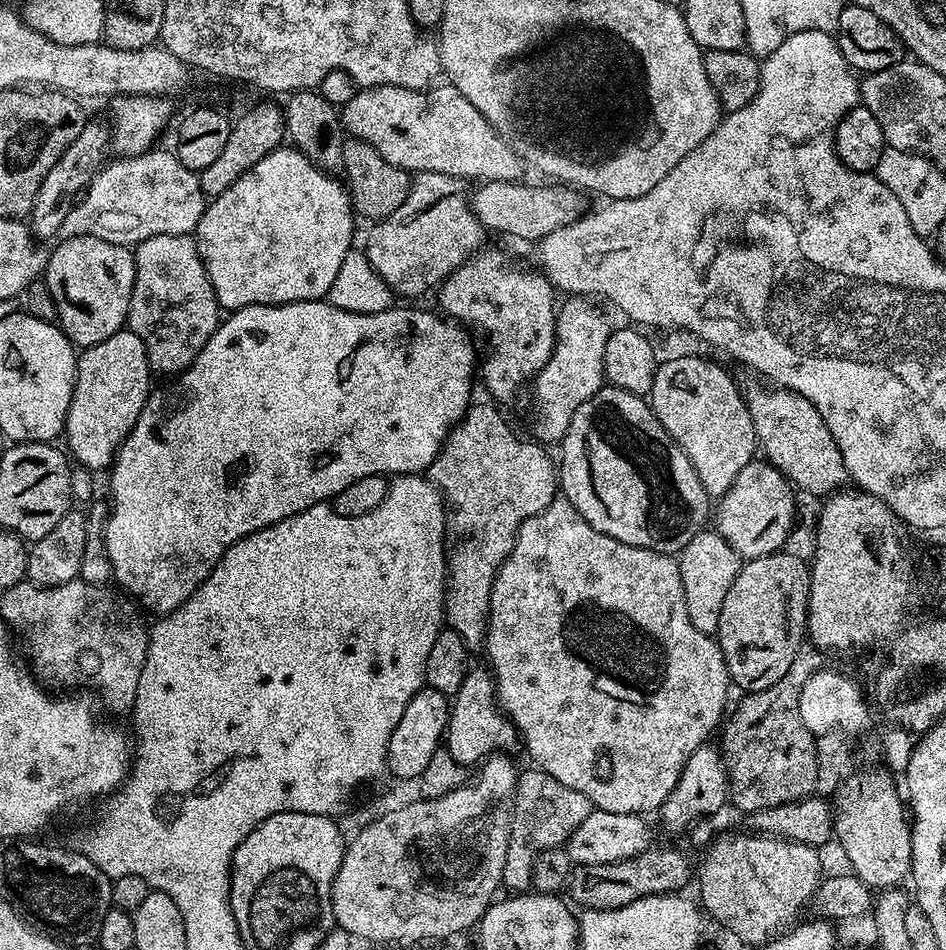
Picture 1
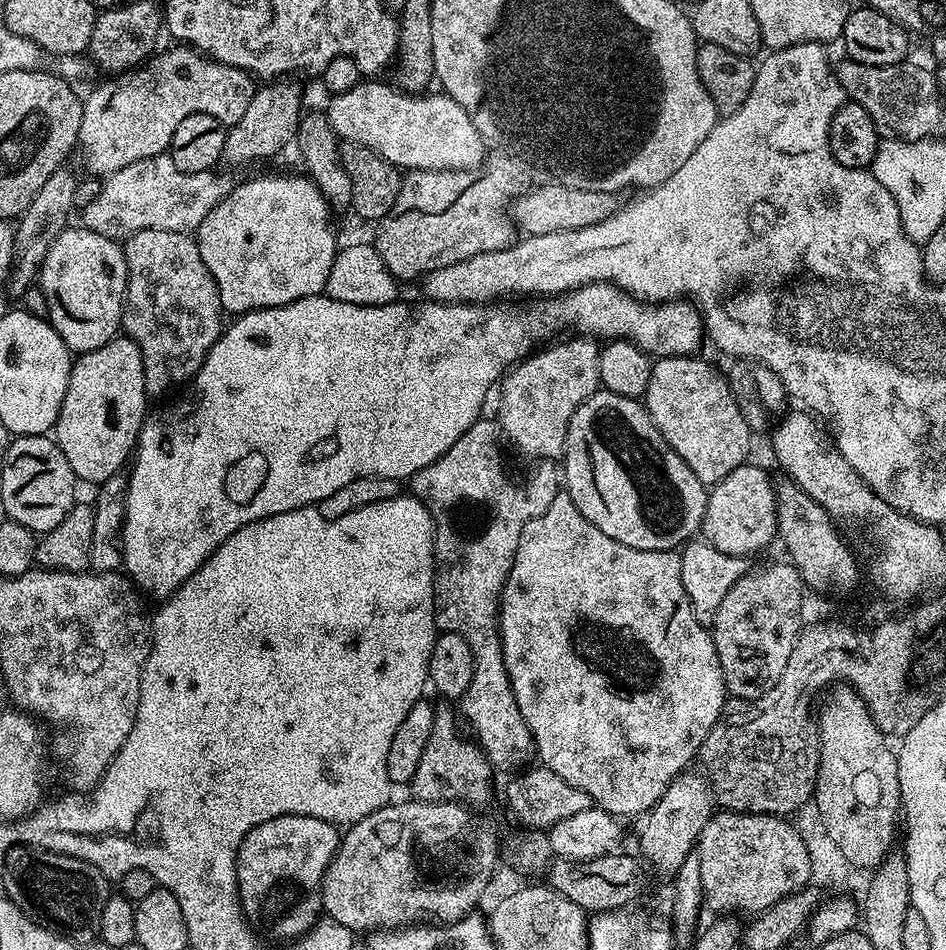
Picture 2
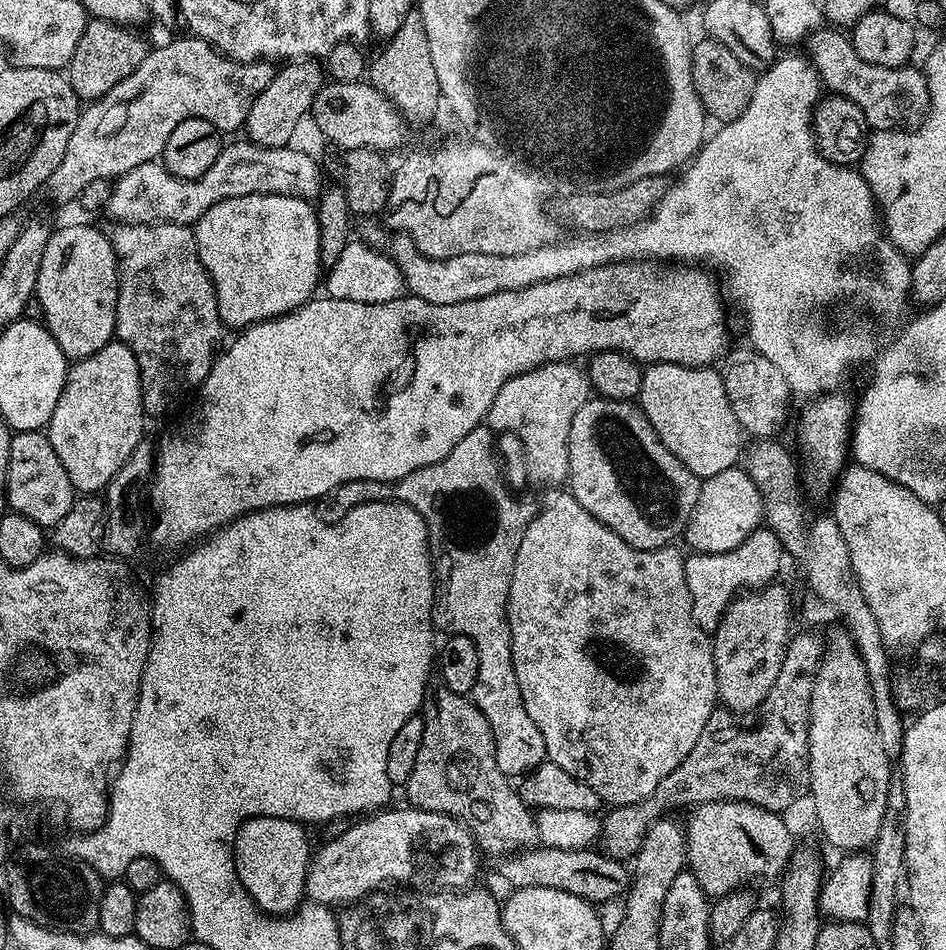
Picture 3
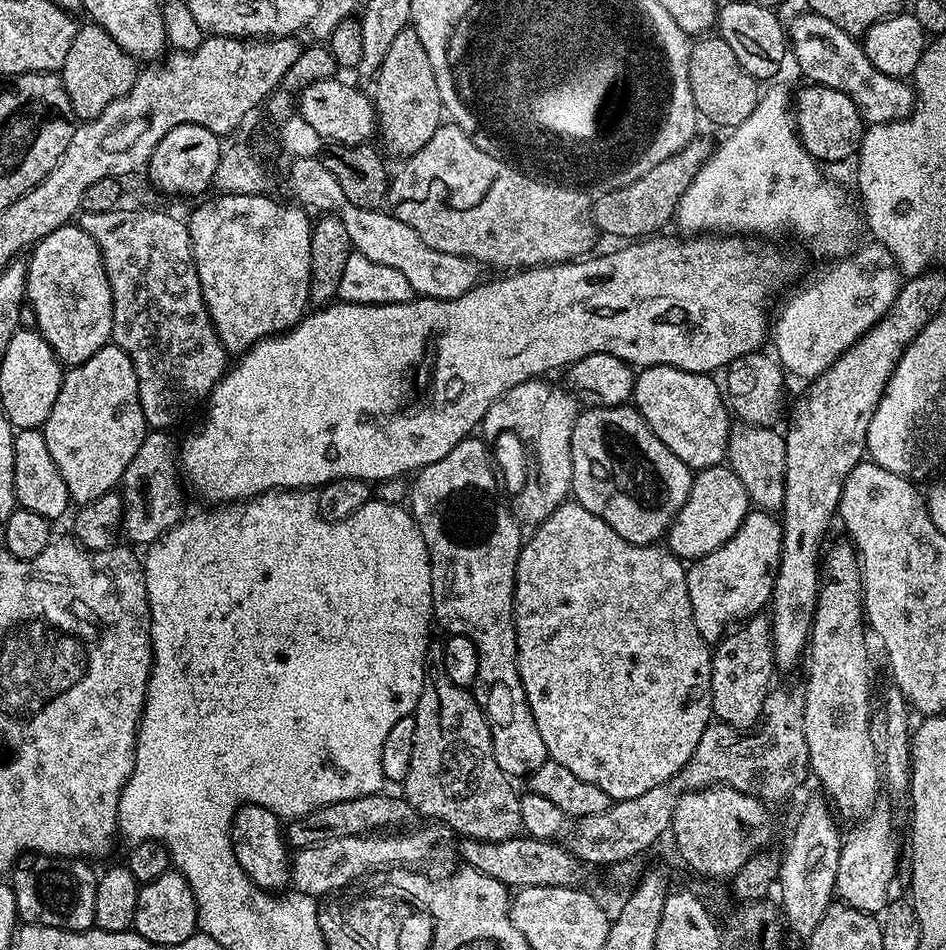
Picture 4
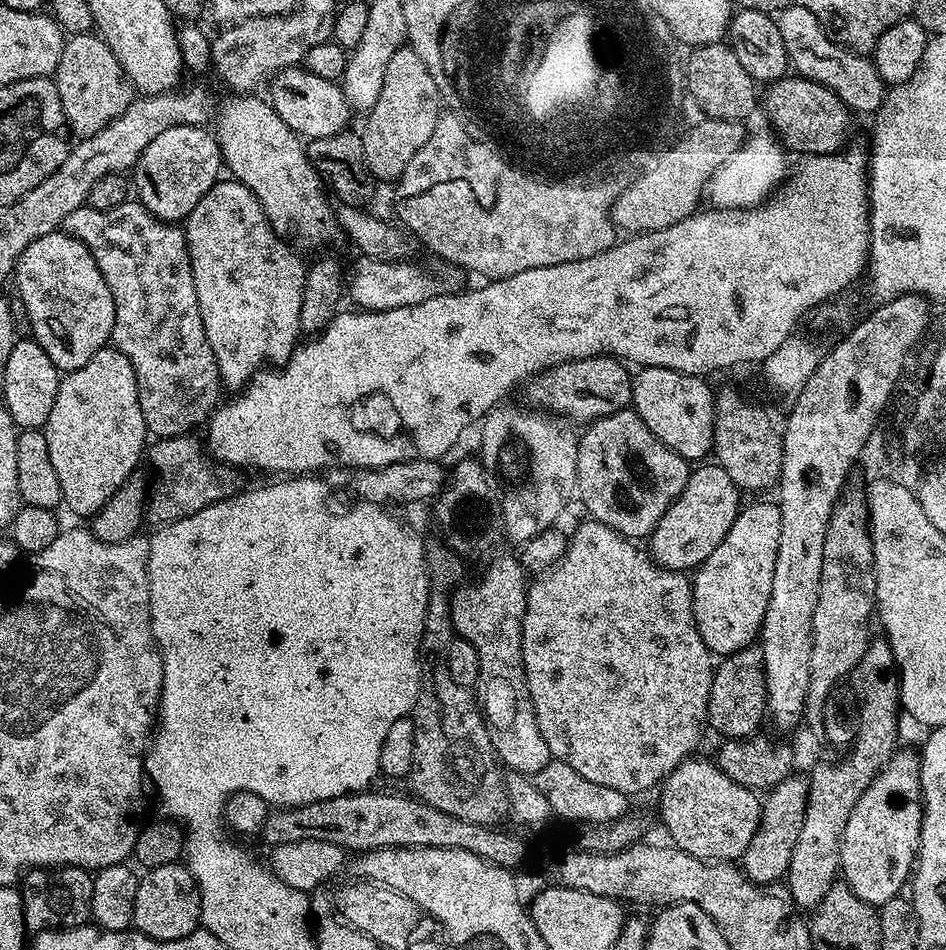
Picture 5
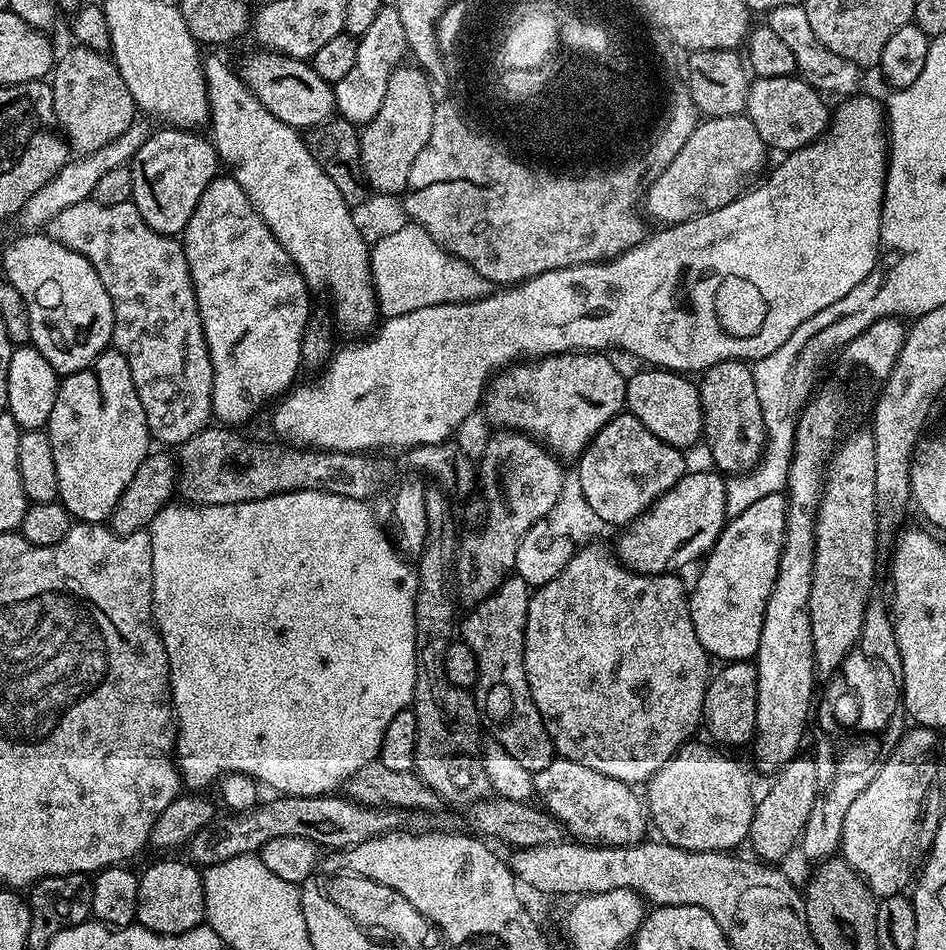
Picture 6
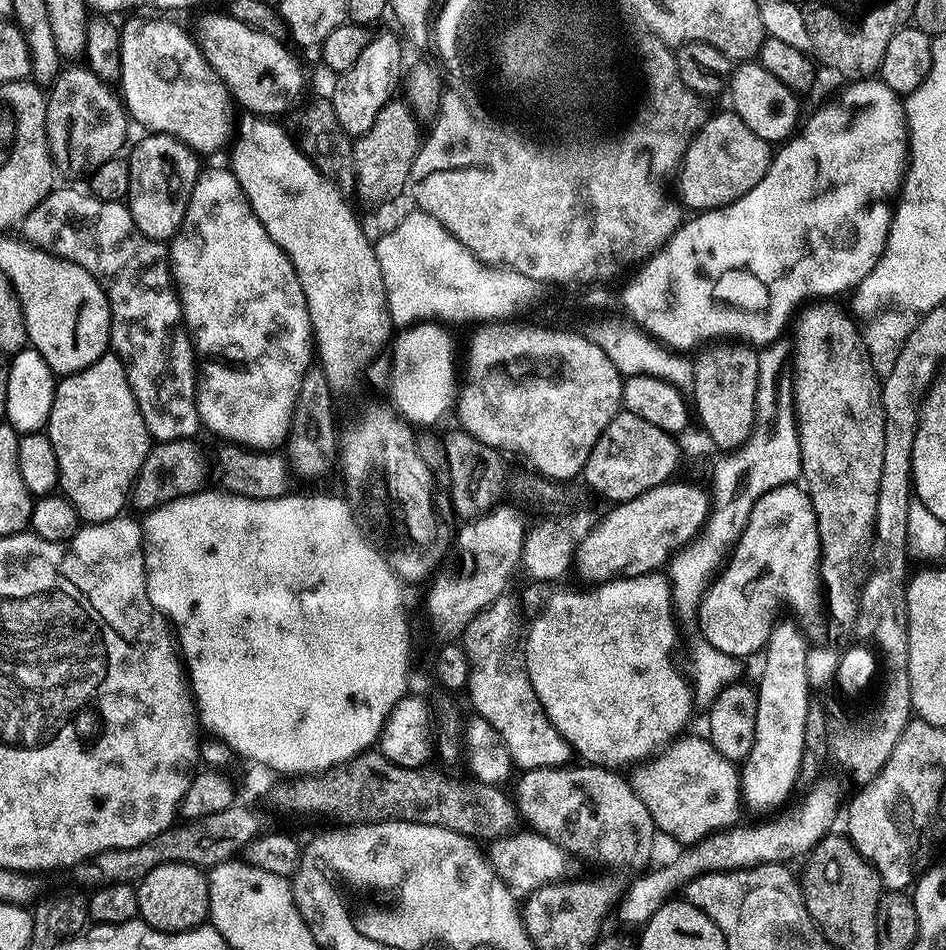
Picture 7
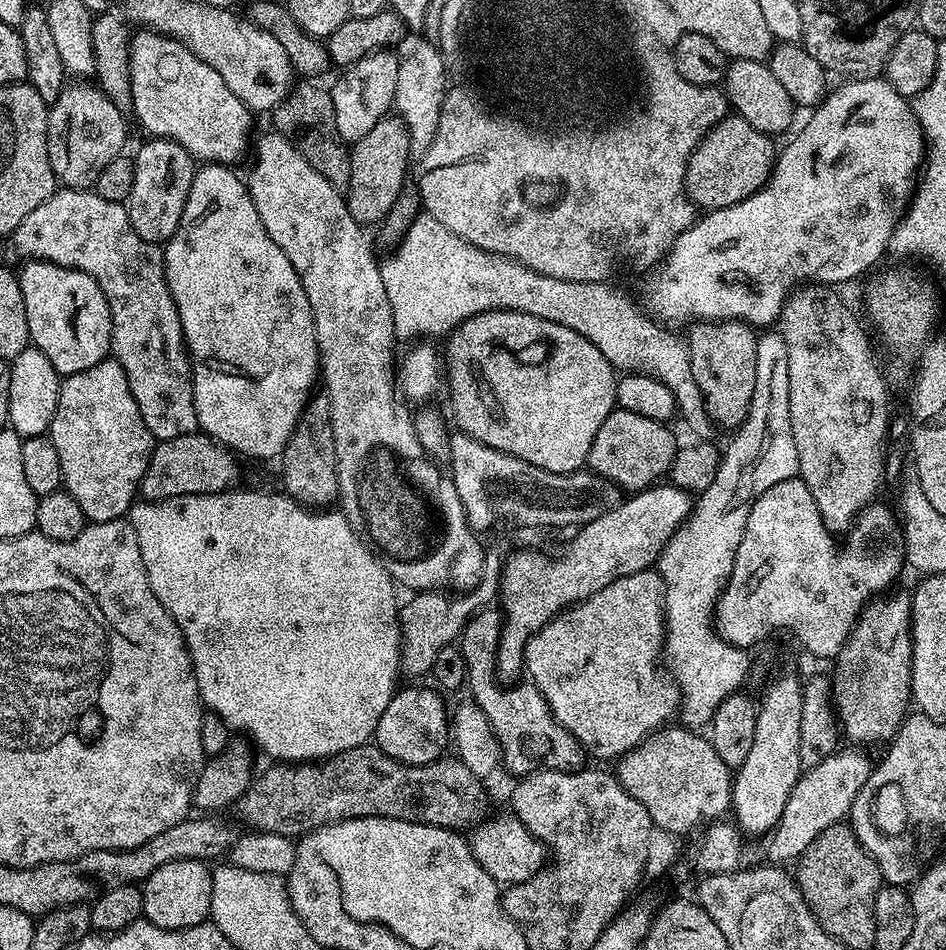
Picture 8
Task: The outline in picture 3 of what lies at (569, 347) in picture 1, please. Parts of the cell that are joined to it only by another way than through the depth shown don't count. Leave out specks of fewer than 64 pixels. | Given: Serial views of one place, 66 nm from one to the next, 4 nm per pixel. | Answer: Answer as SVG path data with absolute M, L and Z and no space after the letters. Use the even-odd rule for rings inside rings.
M559 360L518 374L494 394L494 402L486 417L493 433L513 432L524 447L528 468L540 484L563 485L570 466L570 422L574 414L590 399L588 373L576 362Z

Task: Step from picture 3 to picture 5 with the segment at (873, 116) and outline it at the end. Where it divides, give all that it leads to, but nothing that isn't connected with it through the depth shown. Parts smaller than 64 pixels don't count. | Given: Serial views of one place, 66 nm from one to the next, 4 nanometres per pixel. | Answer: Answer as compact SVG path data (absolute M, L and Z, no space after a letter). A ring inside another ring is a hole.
M794 2L788 8L781 8L775 21L786 46L789 65L799 75L834 90L834 94L838 94L838 98L842 98L844 105L853 113L879 112L886 85L867 55L851 52L843 44L837 44L803 3Z

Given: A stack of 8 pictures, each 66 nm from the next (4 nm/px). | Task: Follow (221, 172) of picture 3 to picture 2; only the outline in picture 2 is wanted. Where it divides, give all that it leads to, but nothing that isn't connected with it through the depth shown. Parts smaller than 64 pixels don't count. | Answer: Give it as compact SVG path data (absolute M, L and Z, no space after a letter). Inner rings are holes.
M161 154L142 158L138 162L130 162L130 166L122 166L122 170L112 173L101 183L98 198L90 202L82 210L83 227L94 230L98 234L108 236L117 242L134 235L138 230L174 230L175 232L195 233L196 228L226 198L231 194L234 180L223 176L220 170L209 170L207 172L183 172L174 166L171 155Z

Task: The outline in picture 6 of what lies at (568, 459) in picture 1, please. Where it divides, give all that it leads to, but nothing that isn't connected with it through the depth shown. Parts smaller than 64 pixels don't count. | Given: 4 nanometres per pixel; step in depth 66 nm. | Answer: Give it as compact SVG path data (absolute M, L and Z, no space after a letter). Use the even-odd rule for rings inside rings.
M630 414L614 417L578 457L578 473L582 494L598 518L605 525L627 526L637 520L658 498L665 496L684 476L685 453L681 449L662 442L638 418Z

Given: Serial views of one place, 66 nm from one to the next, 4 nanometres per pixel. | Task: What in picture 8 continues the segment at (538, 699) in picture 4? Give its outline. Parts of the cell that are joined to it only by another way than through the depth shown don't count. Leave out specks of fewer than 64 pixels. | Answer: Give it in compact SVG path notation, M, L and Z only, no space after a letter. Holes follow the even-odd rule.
M649 570L630 574L629 576L619 576L610 586L598 590L590 598L573 604L559 612L557 616L546 626L538 629L524 651L524 672L529 676L531 683L536 685L544 700L548 704L548 709L552 711L552 716L560 725L565 728L574 739L580 743L581 749L593 752L600 760L615 761L621 756L625 756L631 748L637 748L638 745L647 740L649 736L661 731L669 723L668 720L673 715L677 715L680 706L680 690L671 679L660 677L660 668L662 672L662 653L664 651L664 580L659 571Z

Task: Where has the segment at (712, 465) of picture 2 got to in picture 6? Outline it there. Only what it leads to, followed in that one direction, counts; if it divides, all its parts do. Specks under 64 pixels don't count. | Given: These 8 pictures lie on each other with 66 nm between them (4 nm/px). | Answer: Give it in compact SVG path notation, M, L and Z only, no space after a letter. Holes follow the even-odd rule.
M648 366L643 370L645 372L636 372L627 377L624 402L630 415L638 418L638 422L642 422L650 434L675 448L688 450L691 444L701 443L704 415L697 381L678 372L669 372L666 368Z

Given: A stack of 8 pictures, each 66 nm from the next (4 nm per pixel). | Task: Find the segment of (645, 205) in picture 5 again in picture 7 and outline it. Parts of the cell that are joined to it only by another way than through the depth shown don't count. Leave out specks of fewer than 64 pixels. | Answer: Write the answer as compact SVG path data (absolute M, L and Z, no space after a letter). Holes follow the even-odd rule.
M725 110L717 116L709 115L680 162L680 200L696 214L726 206L762 182L762 174L766 174L773 155L768 141L758 138L735 112Z

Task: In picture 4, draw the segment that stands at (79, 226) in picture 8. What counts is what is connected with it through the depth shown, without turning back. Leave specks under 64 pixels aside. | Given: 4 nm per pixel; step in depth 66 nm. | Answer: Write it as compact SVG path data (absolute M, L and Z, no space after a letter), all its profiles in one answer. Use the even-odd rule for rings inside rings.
M127 206L106 214L80 212L78 223L90 238L94 238L94 242L98 242L106 266L112 287L111 343L119 346L134 366L144 423L152 430L171 429L171 424L178 423L195 404L203 405L207 401L230 364L230 354L222 346L202 298L188 225L181 217L179 220L168 212Z

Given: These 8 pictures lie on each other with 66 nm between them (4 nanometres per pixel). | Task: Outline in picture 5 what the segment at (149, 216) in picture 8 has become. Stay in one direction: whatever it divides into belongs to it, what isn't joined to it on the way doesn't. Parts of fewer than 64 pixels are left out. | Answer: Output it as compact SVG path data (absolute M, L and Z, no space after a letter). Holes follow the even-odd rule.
M179 124L162 130L162 134L158 134L158 138L154 138L154 142L150 142L150 146L146 146L146 150L142 150L136 167L130 172L135 199L151 216L169 222L187 221L194 206L198 206L198 202L202 202L202 198L218 183L221 176L220 143L216 141L215 135L207 127L199 124Z

